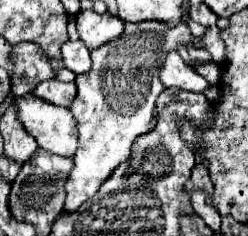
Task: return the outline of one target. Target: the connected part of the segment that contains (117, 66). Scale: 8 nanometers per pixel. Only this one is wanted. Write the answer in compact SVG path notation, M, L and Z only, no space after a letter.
M144 21L144 23L128 23L120 37L116 37L116 39L108 41L106 45L92 51L92 69L84 75L76 75L78 95L68 105L68 109L72 111L74 119L78 123L80 137L78 137L78 149L72 157L74 169L70 171L70 175L66 179L66 201L62 207L64 213L76 211L86 199L90 199L100 189L100 185L112 175L112 171L130 157L130 149L132 149L132 143L136 141L136 137L140 137L156 127L156 97L164 89L164 85L158 79L158 69L160 69L160 63L164 61L162 57L168 51L174 51L178 47L178 43L200 47L200 39L194 39L190 35L190 29L186 23L178 23L176 27L170 29L170 27L164 27L164 23Z

